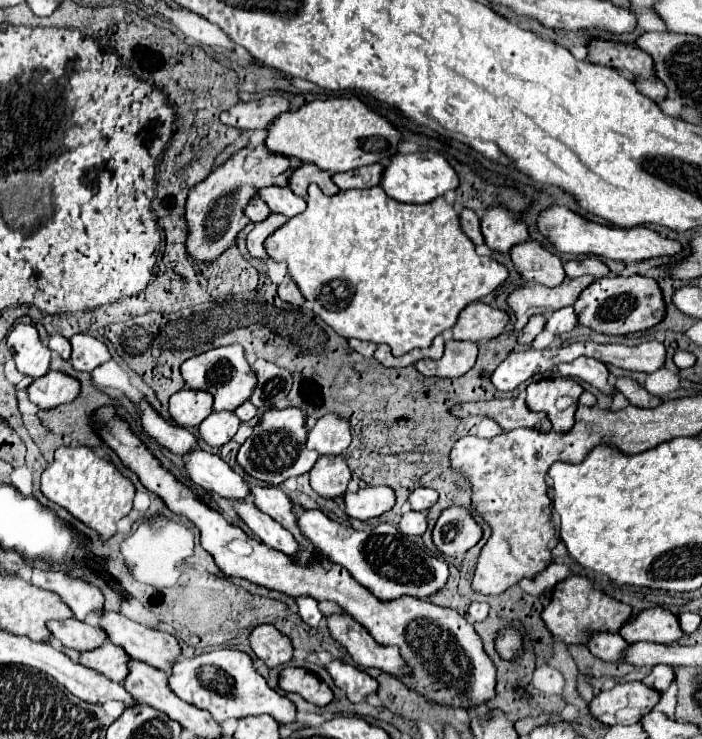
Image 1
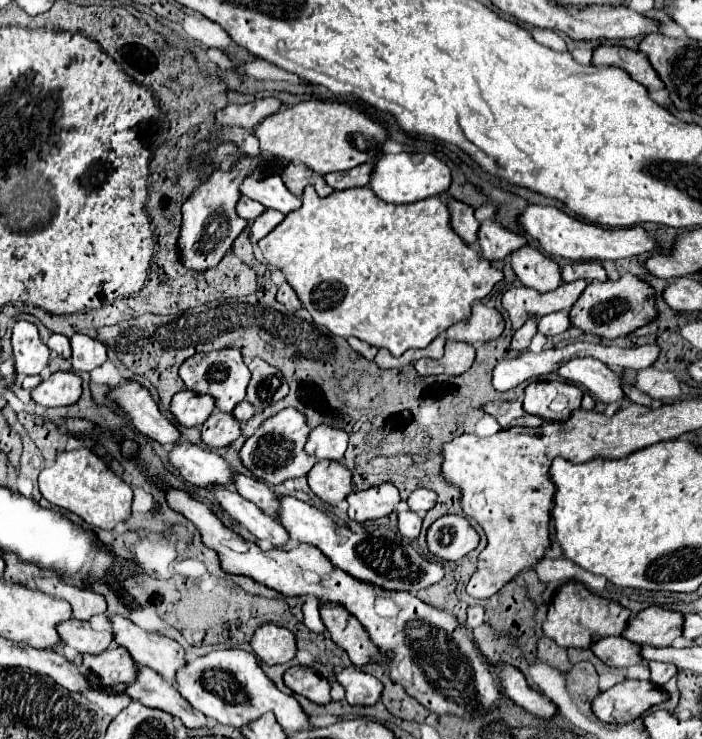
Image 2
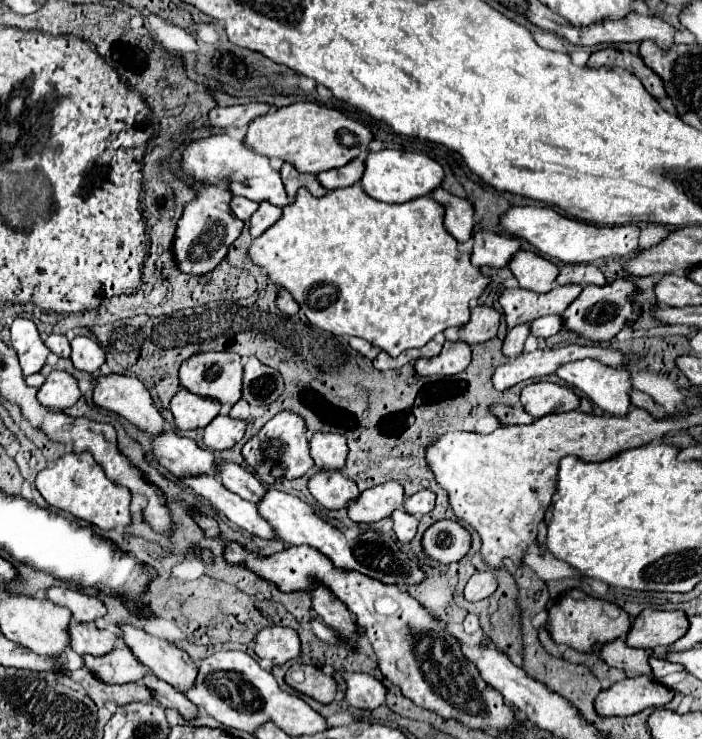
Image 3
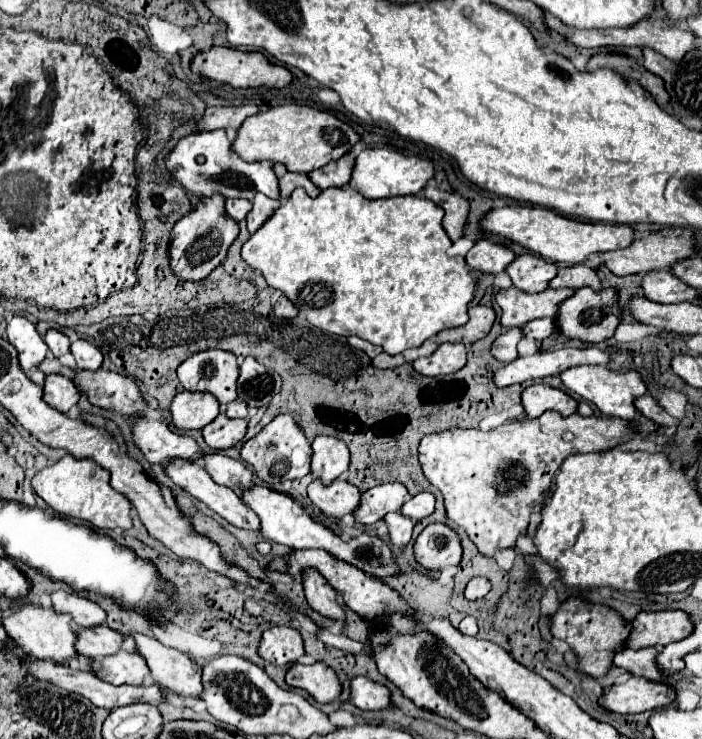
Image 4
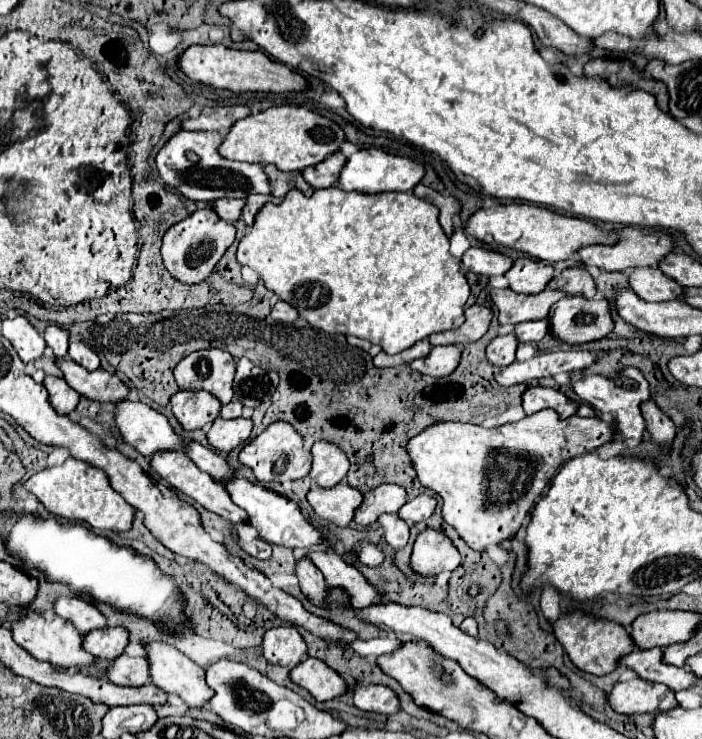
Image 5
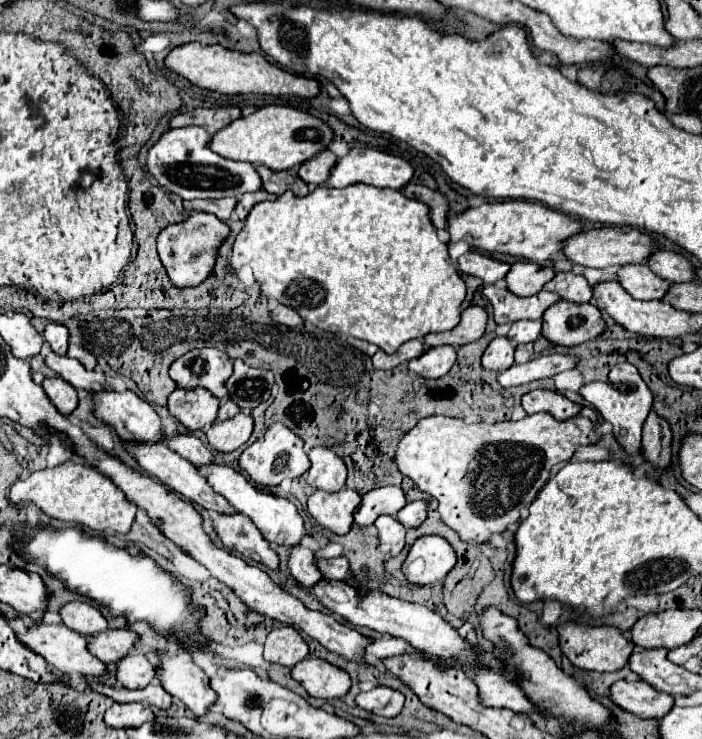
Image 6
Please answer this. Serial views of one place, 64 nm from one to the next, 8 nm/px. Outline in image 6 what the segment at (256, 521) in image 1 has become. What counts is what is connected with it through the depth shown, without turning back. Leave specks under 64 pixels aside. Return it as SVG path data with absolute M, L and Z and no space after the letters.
M124 442L124 446L138 460L138 464L142 466L142 470L146 470L150 476L156 476L170 490L174 490L174 492L190 498L192 502L200 504L206 510L214 510L218 514L236 514L236 510L230 504L226 504L226 498L220 498L212 490L212 486L206 482L206 478L202 478L202 474L198 474L196 466L192 466L178 452L170 450L166 444L162 444L162 442L158 442L158 444L150 444L150 442L142 442L142 444L138 444L138 442Z

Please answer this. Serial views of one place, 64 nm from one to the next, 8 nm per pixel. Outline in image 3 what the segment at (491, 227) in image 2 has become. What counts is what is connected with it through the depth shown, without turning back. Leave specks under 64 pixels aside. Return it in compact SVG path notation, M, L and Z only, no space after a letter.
M480 230L474 234L474 248L472 248L472 264L474 266L494 266L502 268L510 262L510 258L520 250L520 240L494 234L488 230Z

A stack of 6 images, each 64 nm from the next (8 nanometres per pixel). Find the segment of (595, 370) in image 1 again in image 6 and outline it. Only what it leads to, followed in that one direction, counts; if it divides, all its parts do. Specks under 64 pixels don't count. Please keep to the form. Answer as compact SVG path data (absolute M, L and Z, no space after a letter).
M622 362L622 364L614 366L612 372L610 372L610 378L606 382L596 380L596 382L584 384L578 390L578 394L588 404L592 404L604 420L608 420L614 426L614 436L628 454L634 454L634 452L640 450L642 426L644 426L644 420L646 420L646 416L650 412L650 406L652 406L652 392L632 364Z

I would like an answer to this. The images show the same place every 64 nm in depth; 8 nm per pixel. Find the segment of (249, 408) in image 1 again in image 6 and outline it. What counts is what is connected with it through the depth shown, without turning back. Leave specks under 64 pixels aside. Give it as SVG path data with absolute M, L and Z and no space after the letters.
M226 400L226 402L220 406L220 410L218 410L218 420L228 420L228 418L236 416L238 412L240 412L238 404L232 402L232 400Z

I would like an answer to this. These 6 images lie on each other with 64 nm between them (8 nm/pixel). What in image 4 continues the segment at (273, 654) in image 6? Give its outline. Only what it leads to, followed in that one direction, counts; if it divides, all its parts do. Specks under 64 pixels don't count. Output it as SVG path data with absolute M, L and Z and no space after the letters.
M272 626L262 632L258 654L276 666L294 664L304 654L300 632L290 626Z

